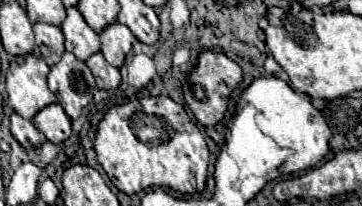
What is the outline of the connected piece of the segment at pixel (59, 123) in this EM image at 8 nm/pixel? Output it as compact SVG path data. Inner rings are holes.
M59 104L45 106L33 118L33 124L53 144L61 144L71 136L71 118L65 114L65 110L61 110Z

